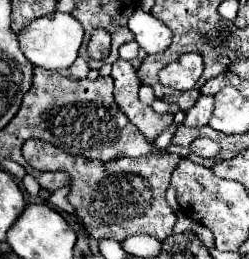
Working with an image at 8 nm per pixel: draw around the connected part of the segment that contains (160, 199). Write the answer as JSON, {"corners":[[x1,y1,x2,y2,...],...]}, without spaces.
{"corners":[[28,139,22,147,22,153,24,159,38,171,70,173,72,189,68,193,68,201,76,207,78,219,96,241,100,239,122,241,124,237,136,233,152,233,160,241,164,241,168,235,172,235,172,227,176,225,176,215,168,207,164,195,170,185,170,175,180,161,178,155,162,153,162,155,136,157,136,159,118,157,102,163,70,155,50,143,42,143,40,139]]}

